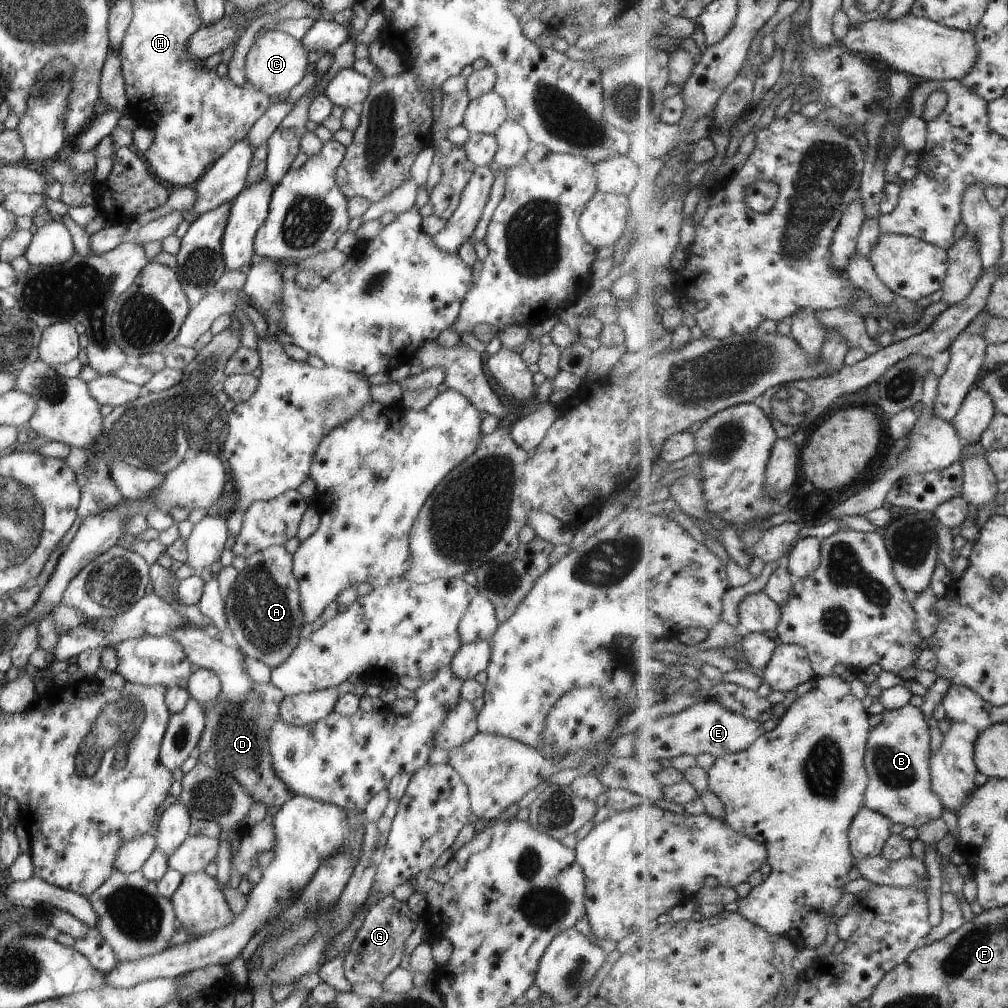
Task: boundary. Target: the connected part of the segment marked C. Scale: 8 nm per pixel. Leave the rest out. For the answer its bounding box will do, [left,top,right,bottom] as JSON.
[245,29,307,97]

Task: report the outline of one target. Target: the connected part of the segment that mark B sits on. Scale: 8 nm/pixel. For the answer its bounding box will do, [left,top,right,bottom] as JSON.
[865,704,944,828]

